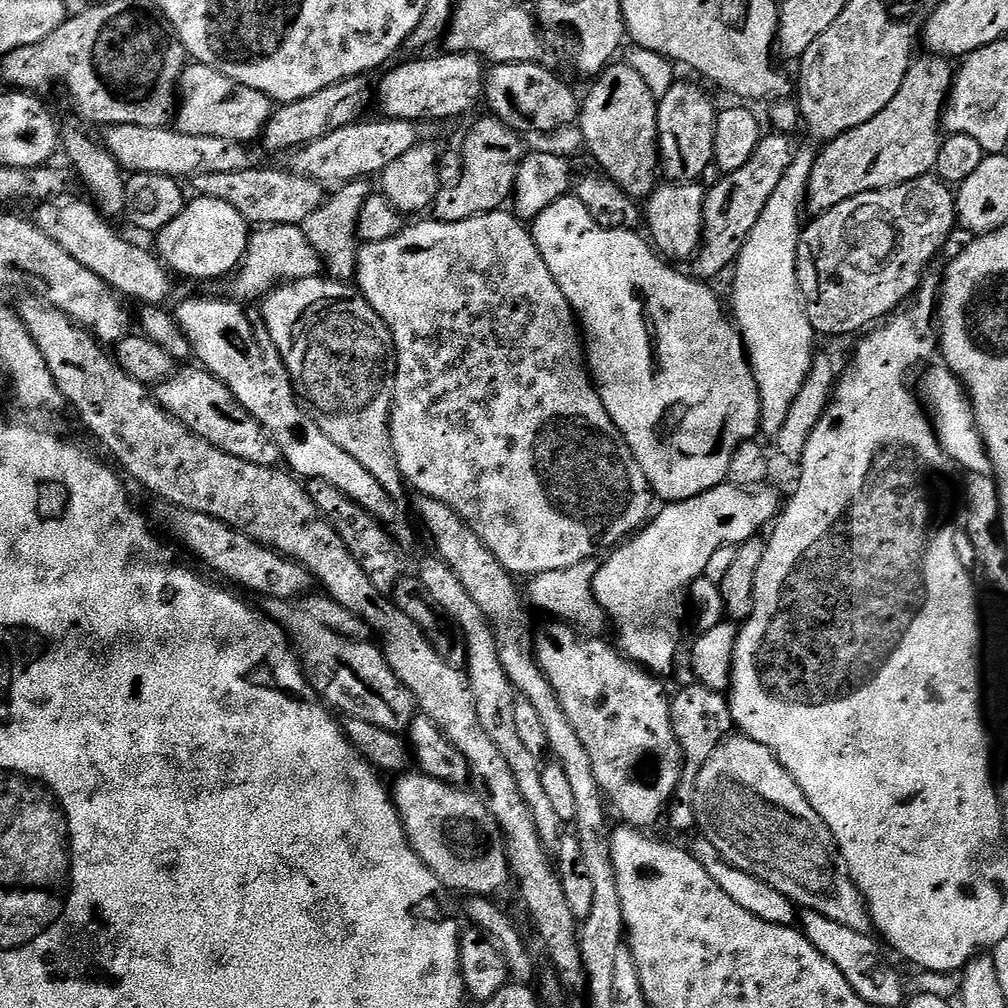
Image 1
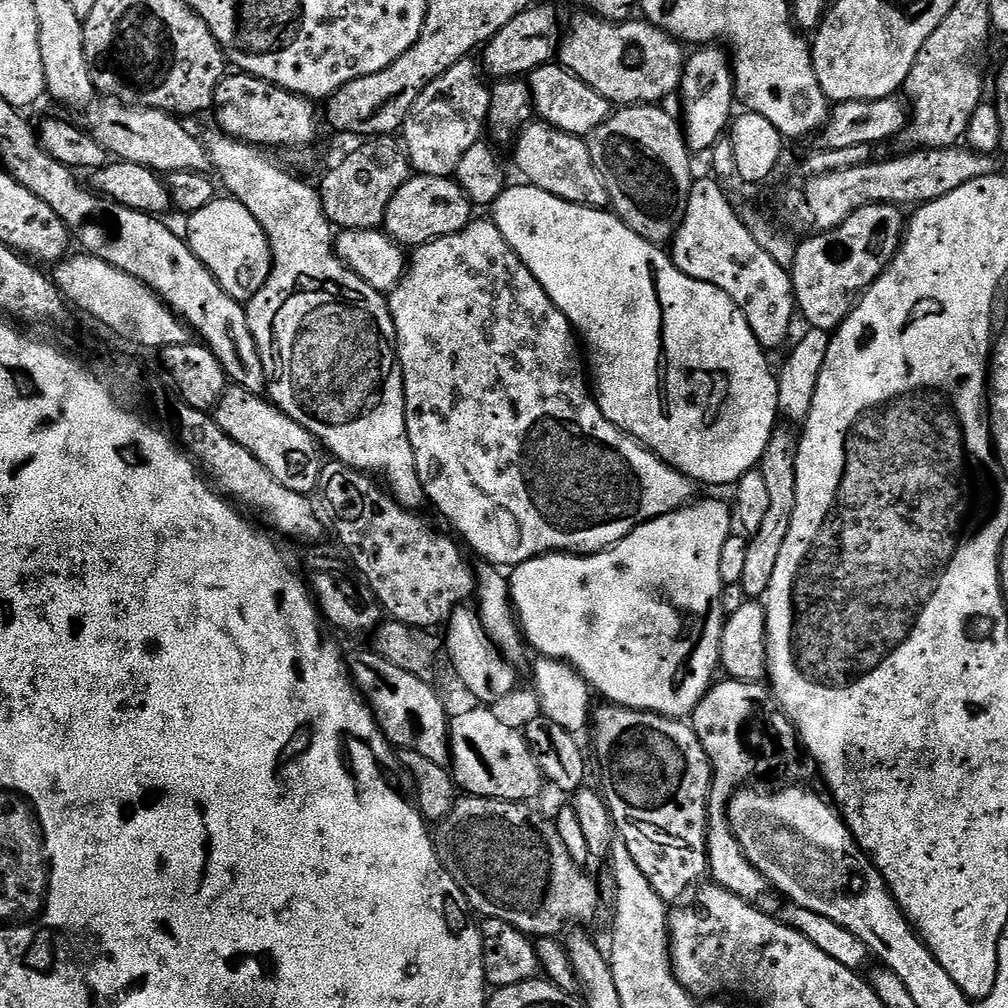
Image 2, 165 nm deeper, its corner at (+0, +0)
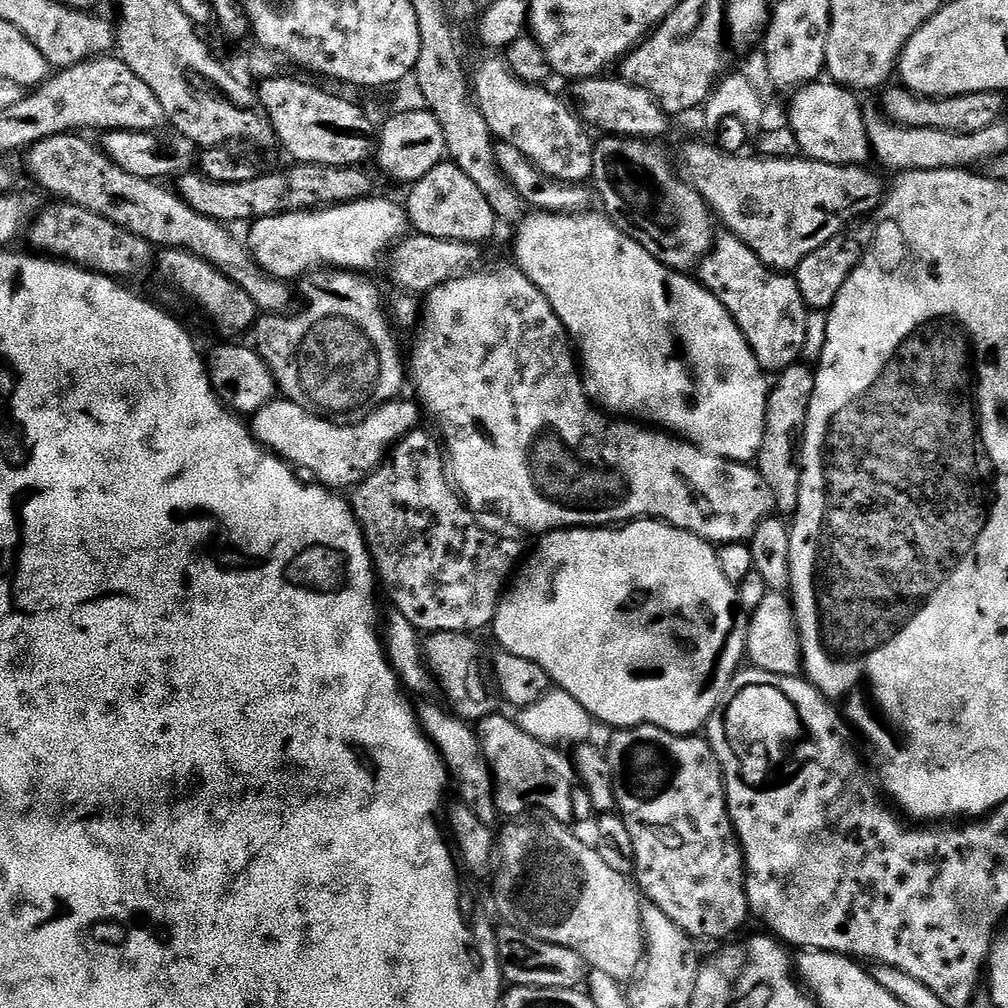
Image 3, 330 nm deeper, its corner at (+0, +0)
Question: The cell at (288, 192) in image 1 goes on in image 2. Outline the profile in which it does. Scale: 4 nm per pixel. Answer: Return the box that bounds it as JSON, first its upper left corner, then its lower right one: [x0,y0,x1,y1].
[90,102,212,174]

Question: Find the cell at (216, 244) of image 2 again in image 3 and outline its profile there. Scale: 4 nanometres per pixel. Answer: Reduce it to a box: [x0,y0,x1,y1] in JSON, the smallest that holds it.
[246,200,409,281]

